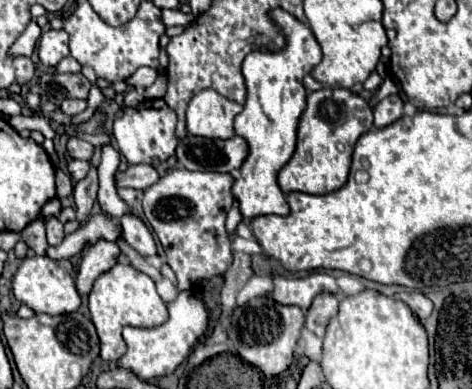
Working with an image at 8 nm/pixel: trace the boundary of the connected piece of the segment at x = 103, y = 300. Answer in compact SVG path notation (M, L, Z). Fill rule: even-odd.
M115 265L111 271L103 273L95 281L89 293L89 311L97 327L97 335L101 343L101 359L109 363L117 361L117 357L125 353L125 341L121 337L121 329L125 325L151 329L163 325L169 319L167 307L155 289L155 281L131 265Z

